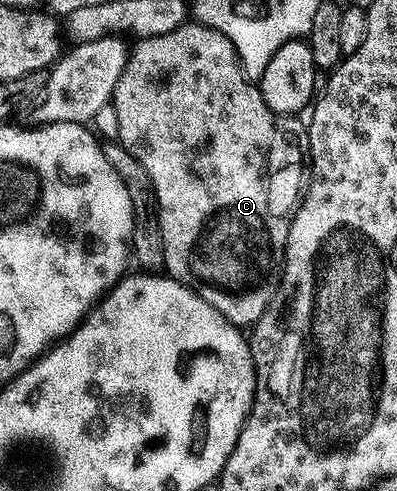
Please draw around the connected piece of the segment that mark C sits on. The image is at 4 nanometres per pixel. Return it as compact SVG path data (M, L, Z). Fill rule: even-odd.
M194 20L187 21L185 24L177 26L175 30L164 32L162 36L152 36L151 38L140 38L129 47L126 56L126 67L124 68L120 80L114 89L114 97L112 103L116 110L116 117L119 121L119 136L117 141L122 143L122 147L126 149L132 156L136 156L136 160L140 160L140 164L144 164L144 168L148 172L148 176L152 176L152 184L154 185L154 201L158 212L158 223L160 224L160 232L164 240L164 260L166 261L164 270L169 277L175 278L177 282L181 282L183 286L190 287L191 290L204 299L208 304L212 304L212 308L216 308L216 312L220 312L224 317L232 323L233 326L239 328L253 327L255 322L260 320L260 316L270 306L270 302L274 299L274 293L278 290L280 275L282 272L282 261L286 258L286 241L288 240L288 232L290 231L290 219L293 218L295 210L298 209L300 195L304 190L304 167L308 162L308 126L301 117L291 116L289 114L277 114L272 112L272 108L268 108L268 104L264 104L264 96L258 90L257 85L251 79L247 78L242 63L238 61L238 53L232 44L232 40L228 40L228 36L224 36L219 31L211 27L203 26Z

